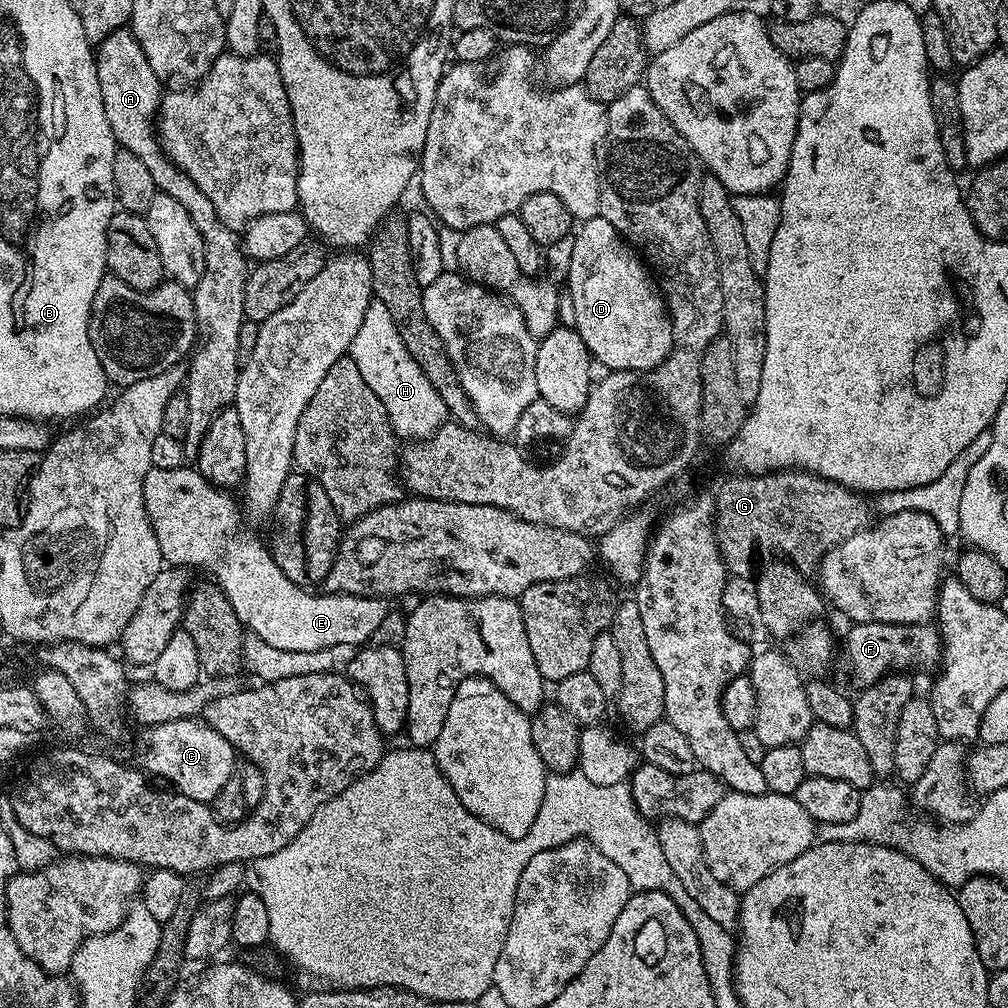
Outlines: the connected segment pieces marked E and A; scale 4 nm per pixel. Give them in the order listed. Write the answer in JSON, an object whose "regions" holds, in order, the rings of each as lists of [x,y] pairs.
{"regions":[[[[185,466],[174,470],[152,467],[144,479],[142,494],[154,538],[158,538],[158,546],[165,561],[175,562],[180,566],[216,564],[215,583],[220,591],[226,594],[230,606],[234,606],[234,614],[238,614],[241,624],[253,637],[271,647],[288,651],[316,651],[336,650],[339,644],[360,646],[371,641],[384,623],[389,605],[383,599],[374,596],[351,596],[345,592],[315,596],[312,592],[304,592],[312,590],[305,590],[301,585],[290,582],[290,578],[286,578],[286,574],[278,570],[272,553],[268,551],[261,537],[259,540],[248,532],[236,532],[240,528],[241,516],[237,501],[235,504],[225,489],[211,484],[195,467]]],[[[128,26],[114,30],[105,40],[99,41],[94,55],[102,86],[102,106],[106,110],[112,133],[116,135],[117,145],[138,154],[138,158],[150,166],[150,174],[154,174],[156,185],[167,185],[164,184],[167,180],[178,176],[178,169],[162,151],[154,127],[162,99],[160,77],[154,74],[154,70],[150,70],[150,62],[146,62],[146,54],[142,54],[142,46]]]]}

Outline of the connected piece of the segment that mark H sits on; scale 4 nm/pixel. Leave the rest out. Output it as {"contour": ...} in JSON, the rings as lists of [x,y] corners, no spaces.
{"contour":[[[374,298],[368,304],[366,318],[362,318],[358,334],[354,334],[350,360],[358,366],[358,370],[362,370],[370,390],[382,398],[382,406],[386,406],[397,437],[437,432],[449,419],[448,408],[432,383],[431,375],[413,358],[412,348],[406,343],[399,325],[382,301]]]}

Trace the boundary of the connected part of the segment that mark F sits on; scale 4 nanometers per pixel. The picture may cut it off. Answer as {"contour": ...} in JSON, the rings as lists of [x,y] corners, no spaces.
{"contour":[[[870,622],[869,624],[851,625],[852,629],[844,636],[844,664],[848,667],[848,676],[856,680],[857,689],[869,688],[889,674],[913,674],[912,672],[937,671],[942,659],[942,641],[940,630],[935,623],[926,624],[883,624]]]}

